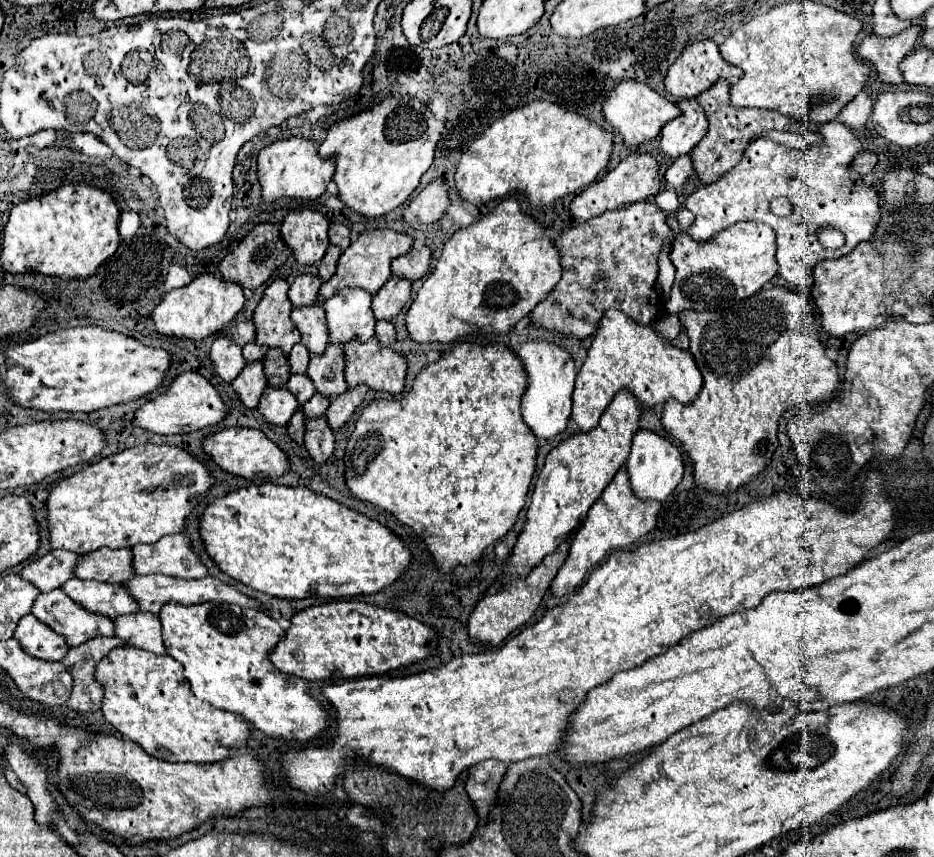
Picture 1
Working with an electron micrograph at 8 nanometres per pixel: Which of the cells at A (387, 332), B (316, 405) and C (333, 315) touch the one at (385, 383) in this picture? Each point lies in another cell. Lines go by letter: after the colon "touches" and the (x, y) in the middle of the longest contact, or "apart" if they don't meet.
A: touches (381, 343)
B: apart
C: touches (359, 340)

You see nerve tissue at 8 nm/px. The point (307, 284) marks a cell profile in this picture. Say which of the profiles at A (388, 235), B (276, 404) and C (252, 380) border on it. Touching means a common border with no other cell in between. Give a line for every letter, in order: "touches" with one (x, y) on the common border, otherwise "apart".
A: touches (318, 292)
B: apart
C: apart

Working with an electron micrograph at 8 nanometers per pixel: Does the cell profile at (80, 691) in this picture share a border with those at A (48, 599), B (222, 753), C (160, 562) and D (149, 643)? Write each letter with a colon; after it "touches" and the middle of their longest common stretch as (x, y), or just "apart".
A: touches (92, 638)
B: touches (97, 679)
C: apart
D: touches (120, 638)

